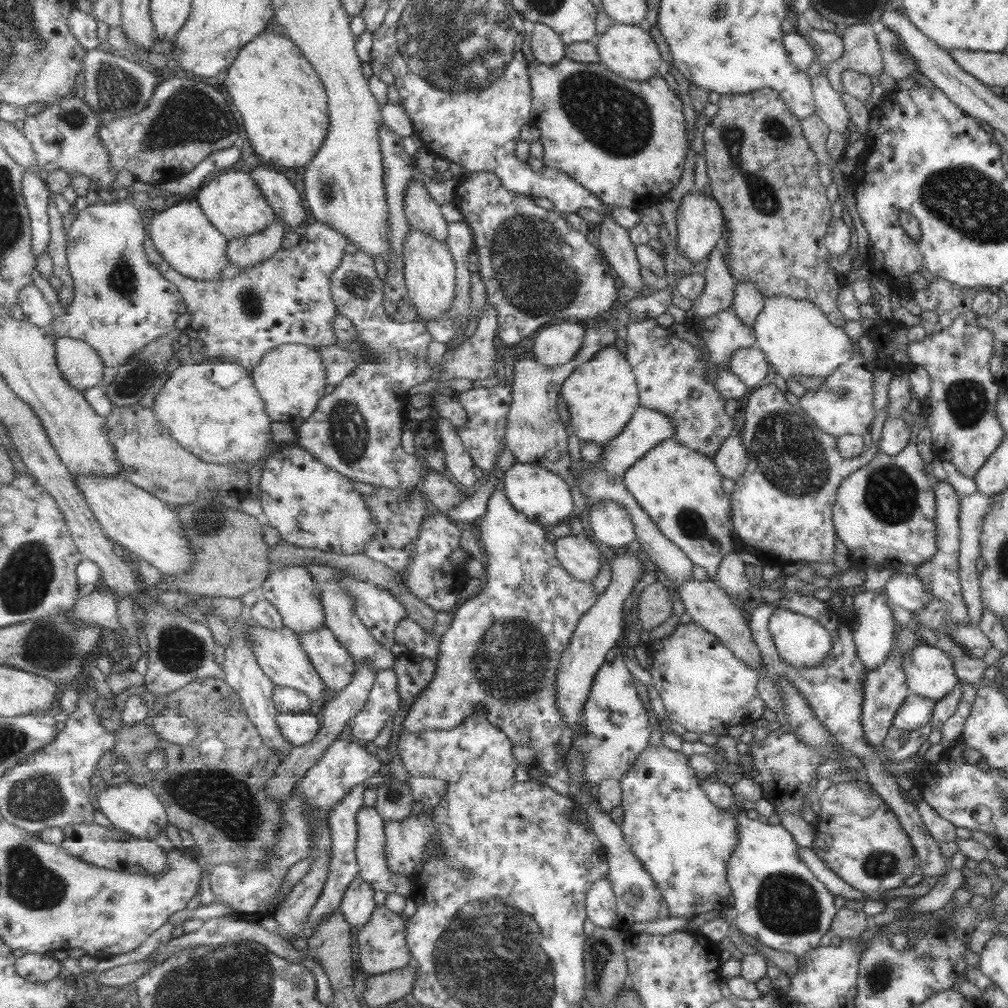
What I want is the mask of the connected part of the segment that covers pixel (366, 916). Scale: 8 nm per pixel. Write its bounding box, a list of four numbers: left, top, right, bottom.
[341,877,379,930]

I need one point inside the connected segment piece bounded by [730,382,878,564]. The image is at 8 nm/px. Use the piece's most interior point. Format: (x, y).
(782, 506)

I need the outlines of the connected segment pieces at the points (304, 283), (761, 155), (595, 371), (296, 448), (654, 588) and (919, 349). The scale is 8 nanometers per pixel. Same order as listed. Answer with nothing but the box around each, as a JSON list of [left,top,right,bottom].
[[144,205,351,370],[704,88,847,328],[562,346,642,449],[260,442,380,554],[641,580,674,632],[903,289,1005,478]]

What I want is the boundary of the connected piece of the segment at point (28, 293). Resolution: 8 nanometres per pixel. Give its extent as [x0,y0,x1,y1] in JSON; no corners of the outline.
[19,282,57,327]

